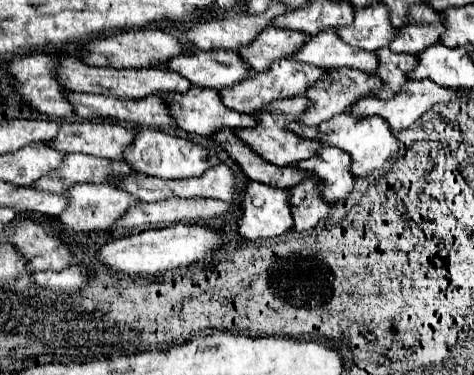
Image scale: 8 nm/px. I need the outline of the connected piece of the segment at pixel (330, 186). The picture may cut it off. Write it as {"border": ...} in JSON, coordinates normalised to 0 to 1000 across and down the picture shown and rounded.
{"border":[[[679,389],[658,421],[620,432],[616,443],[667,469],[675,523],[692,544],[730,528],[747,501],[747,469],[738,464],[738,453],[730,453],[730,443],[738,443],[738,421],[730,421],[722,400],[705,400],[700,389]]]}

